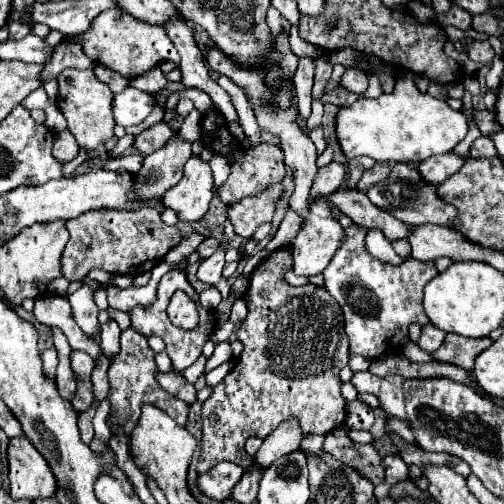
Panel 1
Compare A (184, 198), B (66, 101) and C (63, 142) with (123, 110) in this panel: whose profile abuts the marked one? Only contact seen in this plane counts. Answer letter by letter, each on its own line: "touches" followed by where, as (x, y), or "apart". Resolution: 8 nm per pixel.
A: apart
B: touches (112, 109)
C: apart

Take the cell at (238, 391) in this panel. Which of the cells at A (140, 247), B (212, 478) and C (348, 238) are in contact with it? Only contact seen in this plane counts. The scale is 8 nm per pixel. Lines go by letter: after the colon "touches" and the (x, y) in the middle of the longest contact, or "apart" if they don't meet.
A: apart
B: touches (226, 461)
C: touches (343, 318)

